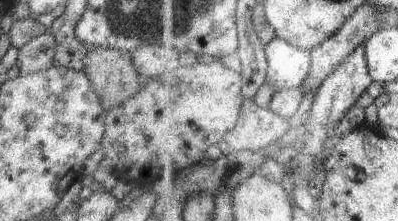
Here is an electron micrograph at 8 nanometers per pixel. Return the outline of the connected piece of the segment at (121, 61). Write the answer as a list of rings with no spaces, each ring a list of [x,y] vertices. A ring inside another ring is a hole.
[[[87,45],[87,54],[83,59],[84,75],[89,79],[93,92],[98,96],[103,110],[109,111],[115,106],[121,106],[127,99],[133,98],[142,84],[135,70],[131,53],[121,52],[114,48],[103,48]]]

